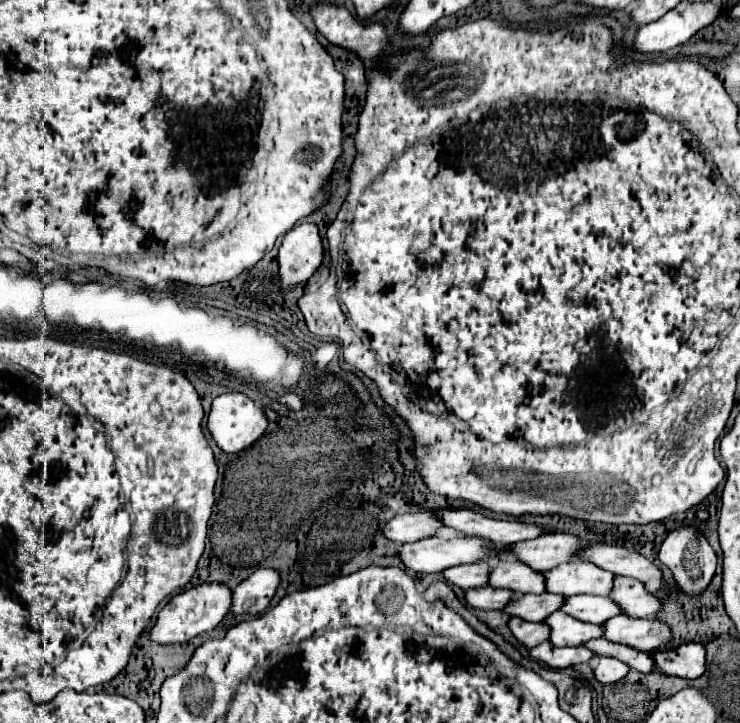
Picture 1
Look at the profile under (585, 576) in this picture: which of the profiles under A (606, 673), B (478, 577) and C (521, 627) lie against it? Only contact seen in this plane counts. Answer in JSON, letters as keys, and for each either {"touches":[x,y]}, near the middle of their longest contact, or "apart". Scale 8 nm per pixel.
{"A":"apart","B":"apart","C":"apart"}

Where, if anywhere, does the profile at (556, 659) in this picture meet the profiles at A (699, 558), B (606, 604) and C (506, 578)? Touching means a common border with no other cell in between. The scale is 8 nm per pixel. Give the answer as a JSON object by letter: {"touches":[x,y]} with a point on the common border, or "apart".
{"A":"apart","B":"apart","C":"apart"}

